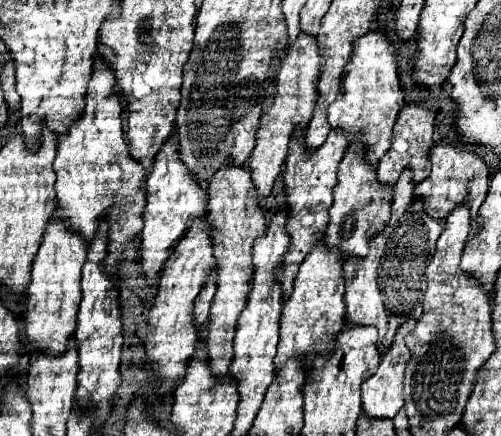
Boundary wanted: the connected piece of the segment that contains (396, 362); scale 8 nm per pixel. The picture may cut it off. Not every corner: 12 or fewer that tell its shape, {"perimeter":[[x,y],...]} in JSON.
{"perimeter":[[397,329],[377,373],[361,385],[369,417],[395,417],[403,407],[403,337]]}

